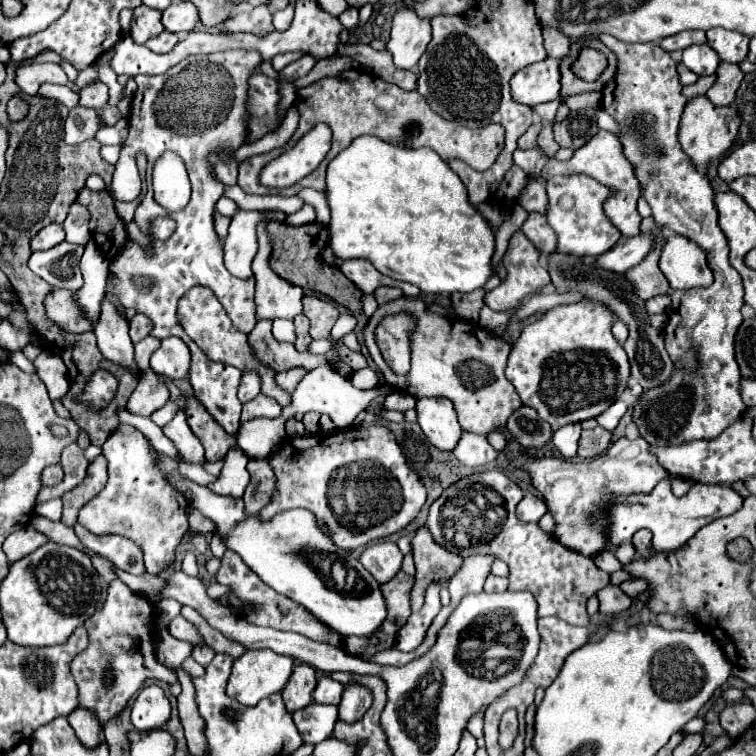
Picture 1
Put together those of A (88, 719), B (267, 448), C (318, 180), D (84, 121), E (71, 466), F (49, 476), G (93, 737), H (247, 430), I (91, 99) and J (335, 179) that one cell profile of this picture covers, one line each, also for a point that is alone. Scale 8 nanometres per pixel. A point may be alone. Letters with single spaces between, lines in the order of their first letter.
A G
B H
C
D
E
F
I
J

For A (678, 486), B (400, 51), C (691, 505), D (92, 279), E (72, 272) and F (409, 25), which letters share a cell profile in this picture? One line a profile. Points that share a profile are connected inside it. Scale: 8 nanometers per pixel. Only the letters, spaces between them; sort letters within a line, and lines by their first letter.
A
B F
C
D
E

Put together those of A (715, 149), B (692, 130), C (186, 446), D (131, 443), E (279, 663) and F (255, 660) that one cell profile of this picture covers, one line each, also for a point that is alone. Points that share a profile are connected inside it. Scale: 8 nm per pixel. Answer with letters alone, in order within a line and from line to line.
A B
C
D
E F

